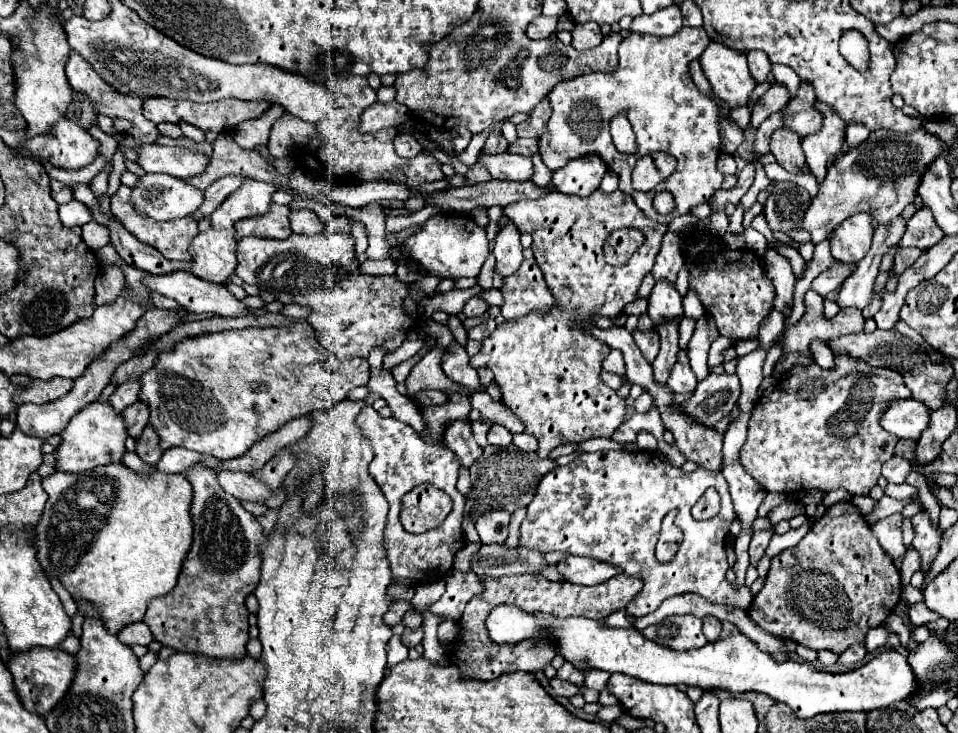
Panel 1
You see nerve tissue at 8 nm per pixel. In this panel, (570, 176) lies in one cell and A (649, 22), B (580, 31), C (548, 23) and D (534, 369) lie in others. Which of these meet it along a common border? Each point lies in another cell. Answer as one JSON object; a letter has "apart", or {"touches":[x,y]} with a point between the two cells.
{"A":"apart","B":"apart","C":"apart","D":{"touches":[574,194]}}

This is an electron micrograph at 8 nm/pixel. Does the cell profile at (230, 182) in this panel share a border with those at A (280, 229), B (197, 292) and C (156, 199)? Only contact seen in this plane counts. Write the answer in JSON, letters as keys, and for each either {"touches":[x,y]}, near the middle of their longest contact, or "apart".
{"A":"apart","B":"apart","C":{"touches":[200,204]}}

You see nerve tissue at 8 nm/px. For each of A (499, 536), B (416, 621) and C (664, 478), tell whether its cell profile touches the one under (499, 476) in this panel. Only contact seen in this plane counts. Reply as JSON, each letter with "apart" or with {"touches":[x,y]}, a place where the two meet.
{"A":{"touches":[491,511]},"B":"apart","C":{"touches":[536,488]}}

